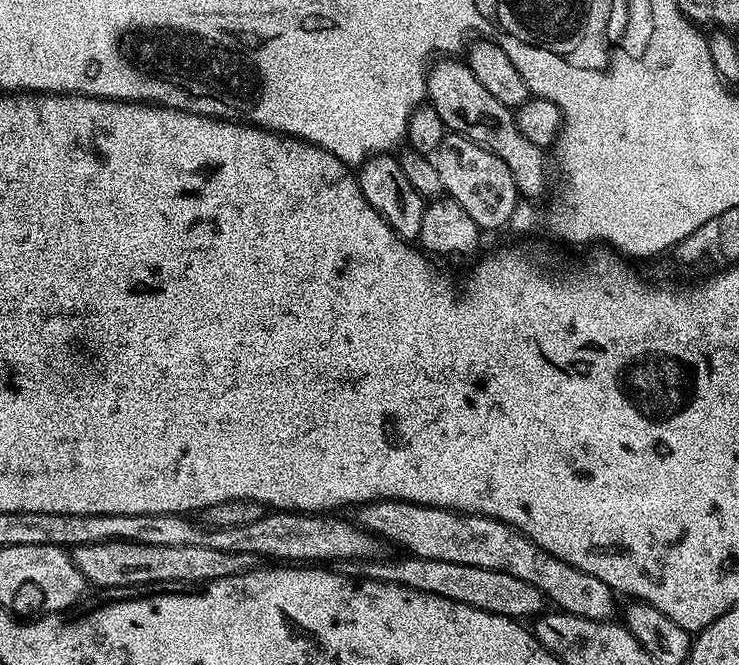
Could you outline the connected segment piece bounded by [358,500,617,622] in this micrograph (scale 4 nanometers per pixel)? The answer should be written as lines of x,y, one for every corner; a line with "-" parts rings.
380,500
377,504
365,504
359,509
358,523
361,528
371,532
381,541
389,540
404,552
419,556
422,560
441,560
442,562
458,562
462,566
482,566
486,570
498,570
506,574
514,574
514,578
522,578
522,582
530,582
545,598
552,600
561,612
569,612
571,616
608,622
616,612
616,600
612,589
606,586
594,574
586,574
546,554
532,541
521,536
514,528
509,528
500,520
487,520
485,516
465,516
455,512
447,512
445,508
427,508
421,504
407,504
401,500

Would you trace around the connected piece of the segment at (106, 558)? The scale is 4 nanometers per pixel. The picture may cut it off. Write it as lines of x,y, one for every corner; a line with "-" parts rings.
107,540
73,548
71,558
89,585
100,588
128,588
131,584
160,586
203,586
209,580
240,576
257,567
257,557
237,552
214,550
203,542
186,546
146,546
125,540

